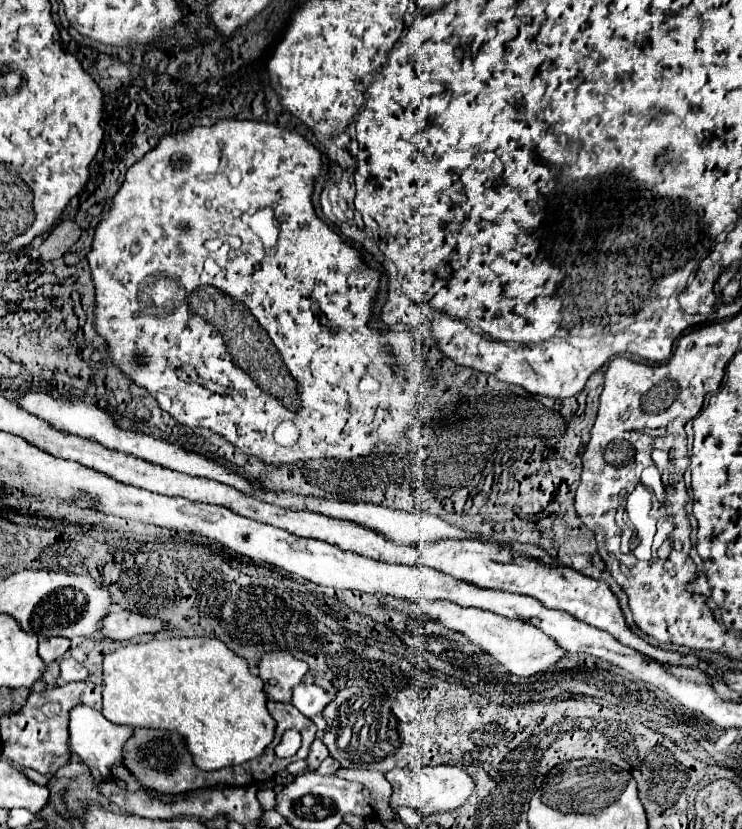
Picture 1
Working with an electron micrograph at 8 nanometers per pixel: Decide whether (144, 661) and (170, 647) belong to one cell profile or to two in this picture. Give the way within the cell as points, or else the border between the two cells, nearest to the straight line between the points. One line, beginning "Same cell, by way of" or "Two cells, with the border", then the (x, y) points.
Same cell, by way of (157, 659)

